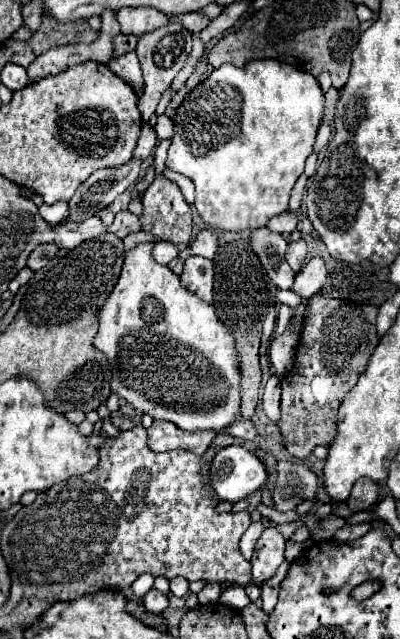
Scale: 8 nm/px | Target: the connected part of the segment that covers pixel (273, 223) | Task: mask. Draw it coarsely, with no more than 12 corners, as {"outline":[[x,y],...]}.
{"outline":[[281,212],[267,228],[289,236],[299,222],[295,212]]}

